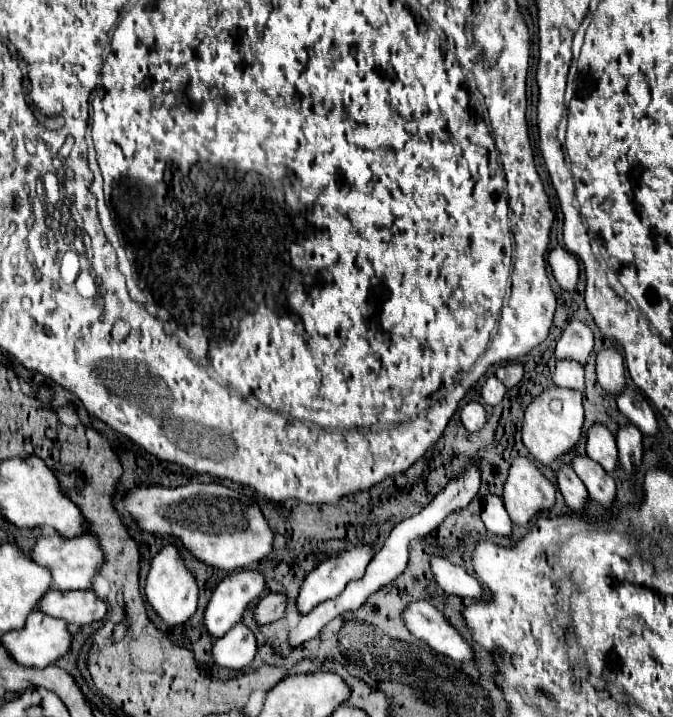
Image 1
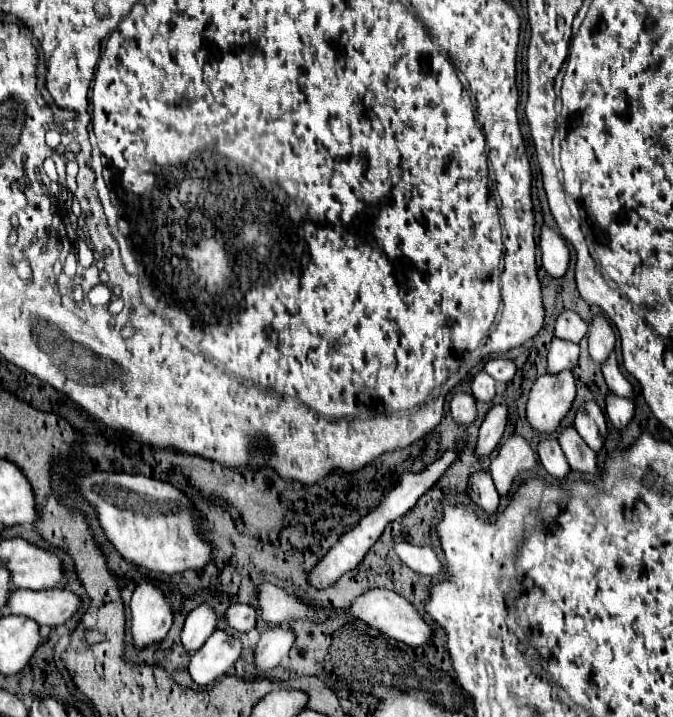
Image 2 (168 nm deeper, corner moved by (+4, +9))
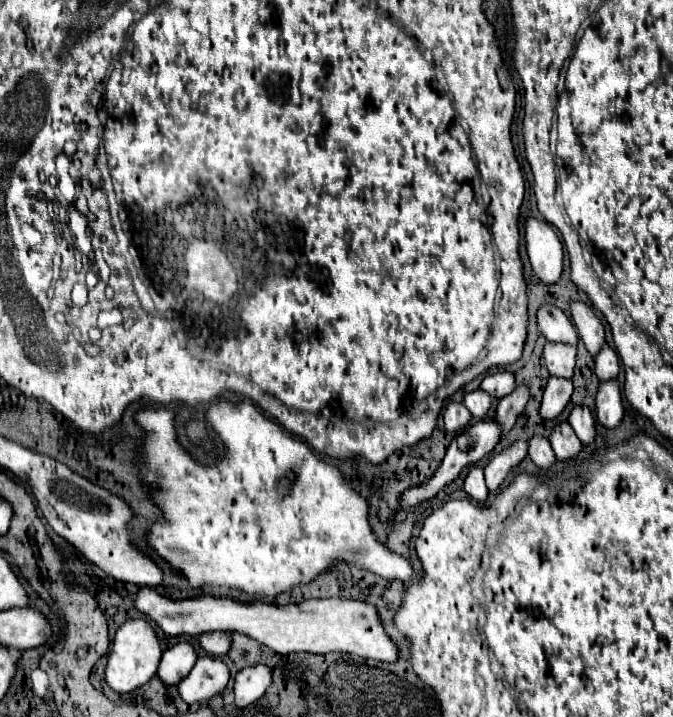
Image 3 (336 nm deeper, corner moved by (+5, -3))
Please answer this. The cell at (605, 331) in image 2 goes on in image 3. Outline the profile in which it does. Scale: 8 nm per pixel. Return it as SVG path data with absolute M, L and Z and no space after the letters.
M572 302L570 310L572 310L572 324L578 330L580 340L586 344L586 350L590 352L590 356L596 358L598 352L602 350L604 342L606 342L604 326L602 326L600 318L584 302Z

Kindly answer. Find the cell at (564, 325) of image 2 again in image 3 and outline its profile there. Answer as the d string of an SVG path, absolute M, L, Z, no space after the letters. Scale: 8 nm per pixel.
M546 304L538 310L538 328L548 342L564 342L574 346L578 344L578 334L572 320L552 304Z

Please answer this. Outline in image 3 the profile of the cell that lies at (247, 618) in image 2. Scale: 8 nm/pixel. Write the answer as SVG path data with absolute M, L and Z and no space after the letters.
M206 632L198 636L198 642L208 654L224 656L230 650L230 636L232 632Z

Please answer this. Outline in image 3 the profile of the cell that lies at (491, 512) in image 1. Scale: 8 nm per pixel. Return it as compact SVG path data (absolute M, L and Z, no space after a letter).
M472 468L464 480L464 490L466 494L476 500L476 502L486 502L488 498L488 488L484 484L484 474L482 474L482 468Z

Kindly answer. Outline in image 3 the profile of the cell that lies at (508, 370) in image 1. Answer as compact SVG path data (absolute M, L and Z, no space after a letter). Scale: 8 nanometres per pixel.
M510 372L488 374L488 376L482 380L480 388L482 388L484 392L488 392L490 396L494 396L494 398L502 398L502 396L510 394L510 392L516 388L516 384L514 384L514 374L510 374Z

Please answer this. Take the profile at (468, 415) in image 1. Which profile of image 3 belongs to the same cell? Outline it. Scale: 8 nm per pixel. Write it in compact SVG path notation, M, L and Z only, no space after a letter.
M450 402L442 414L442 420L444 420L444 428L448 432L460 432L470 424L472 416L462 402Z

